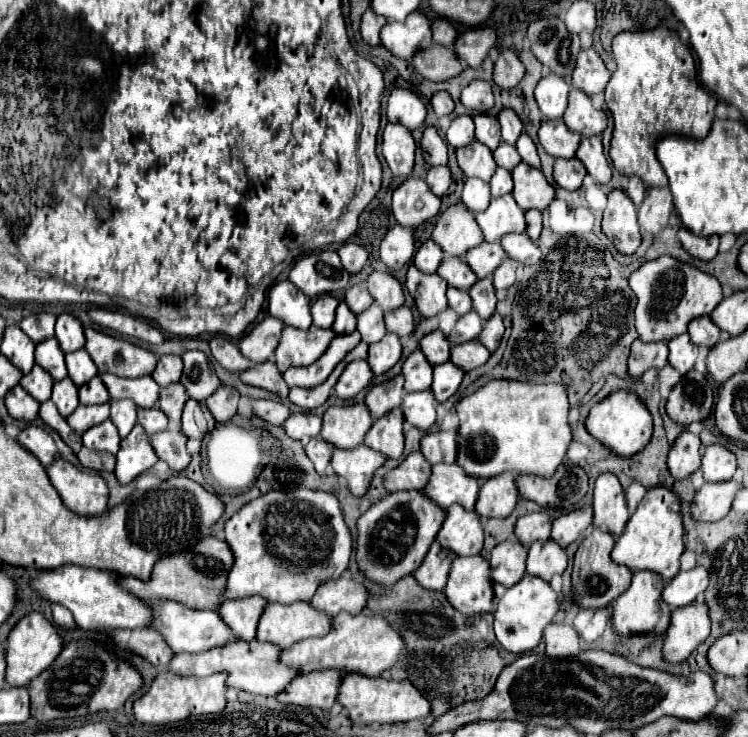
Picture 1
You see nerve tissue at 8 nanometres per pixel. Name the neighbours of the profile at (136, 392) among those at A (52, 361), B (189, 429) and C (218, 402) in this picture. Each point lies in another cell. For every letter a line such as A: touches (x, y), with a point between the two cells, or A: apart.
A: apart
B: apart
C: apart

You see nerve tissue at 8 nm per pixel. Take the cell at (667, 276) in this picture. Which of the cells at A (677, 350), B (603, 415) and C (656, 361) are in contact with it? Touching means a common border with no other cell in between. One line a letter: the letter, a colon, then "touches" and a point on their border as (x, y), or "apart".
A: touches (676, 336)
B: apart
C: touches (651, 341)

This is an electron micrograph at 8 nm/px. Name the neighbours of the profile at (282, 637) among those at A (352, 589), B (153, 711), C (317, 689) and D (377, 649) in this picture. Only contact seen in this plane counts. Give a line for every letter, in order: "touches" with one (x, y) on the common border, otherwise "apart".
A: touches (318, 610)
B: apart
C: apart
D: touches (311, 637)

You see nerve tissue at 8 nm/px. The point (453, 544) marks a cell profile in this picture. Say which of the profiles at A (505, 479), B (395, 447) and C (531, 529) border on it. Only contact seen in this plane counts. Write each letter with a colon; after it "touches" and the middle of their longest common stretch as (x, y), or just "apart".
A: touches (478, 514)
B: apart
C: apart

